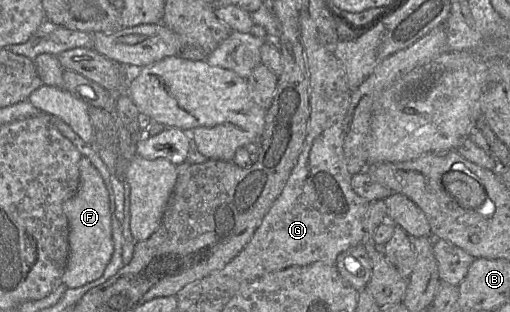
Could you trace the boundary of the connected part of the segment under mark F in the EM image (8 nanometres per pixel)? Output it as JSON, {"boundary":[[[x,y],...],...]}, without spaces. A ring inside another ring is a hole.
{"boundary":[[[82,156],[79,161],[80,183],[77,193],[63,205],[69,222],[69,256],[62,283],[68,288],[78,288],[99,279],[114,251],[112,238],[110,198],[99,171]]]}

